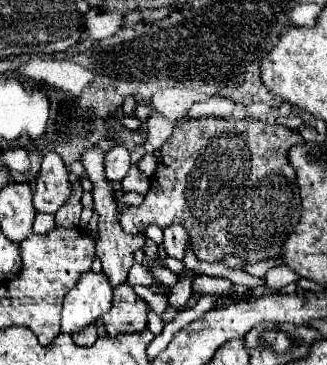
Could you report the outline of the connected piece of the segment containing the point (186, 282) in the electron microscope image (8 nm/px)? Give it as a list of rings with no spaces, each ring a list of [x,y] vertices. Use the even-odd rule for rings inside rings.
[[[184,269],[180,275],[178,275],[178,283],[172,287],[170,291],[170,297],[168,297],[168,303],[176,309],[184,309],[190,295],[192,295],[192,281],[194,281],[196,273],[192,269]]]

